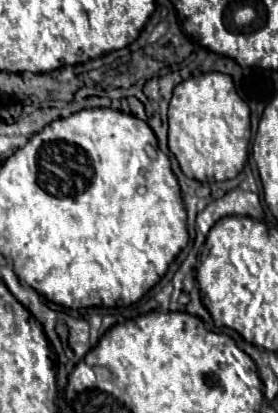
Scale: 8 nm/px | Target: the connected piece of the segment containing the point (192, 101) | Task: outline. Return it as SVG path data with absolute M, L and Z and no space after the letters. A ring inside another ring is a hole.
M209 71L197 77L191 77L179 83L173 91L173 99L169 103L169 149L177 157L181 171L197 181L225 181L233 179L247 161L247 149L251 141L249 131L249 107L237 95L233 79L225 73Z

